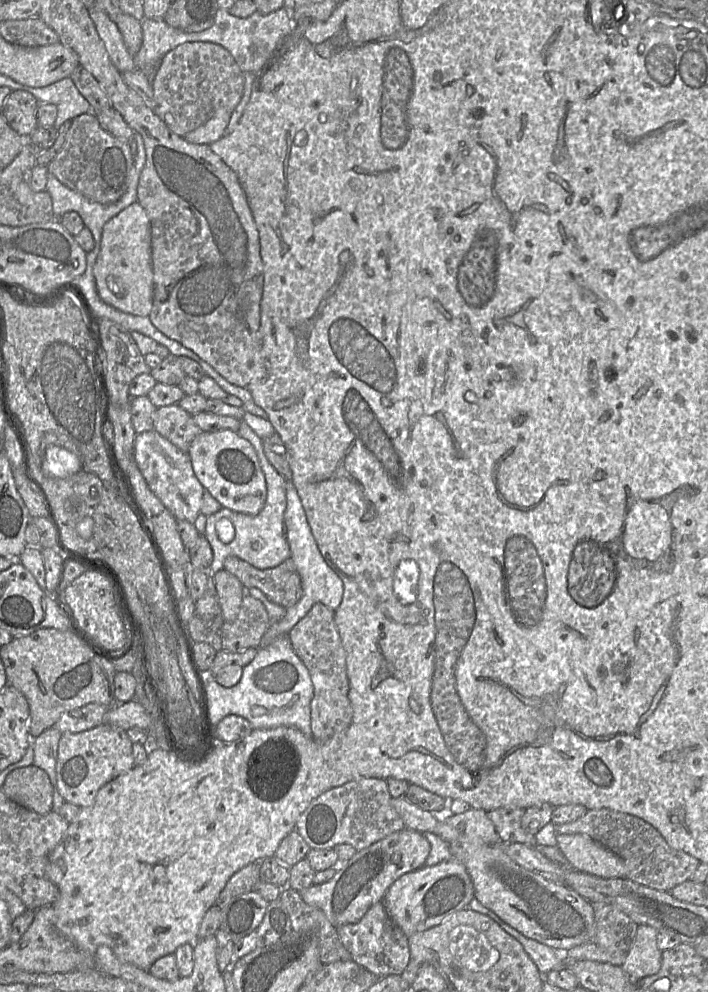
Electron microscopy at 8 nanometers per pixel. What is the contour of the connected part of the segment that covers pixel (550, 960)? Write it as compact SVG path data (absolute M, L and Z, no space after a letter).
M475 898L470 901L467 908L488 916L494 920L506 933L515 938L523 946L525 952L534 962L542 975L546 975L552 970L565 967L567 963L567 950L554 949L524 936L519 931L506 924L495 913L483 906Z

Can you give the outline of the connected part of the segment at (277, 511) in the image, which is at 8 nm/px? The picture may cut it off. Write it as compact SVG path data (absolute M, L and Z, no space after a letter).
M241 420L237 434L253 446L265 475L267 497L262 510L257 515L248 515L222 508L207 517L204 537L213 551L213 560L208 570L208 576L224 569L224 561L229 556L236 556L255 568L273 568L291 558L291 551L287 542L284 513L287 505L285 479L267 460L260 439L254 431Z

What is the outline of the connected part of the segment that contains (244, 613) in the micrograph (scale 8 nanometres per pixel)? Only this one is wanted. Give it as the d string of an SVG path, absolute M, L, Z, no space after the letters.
M243 587L243 599L234 621L222 625L222 649L240 653L248 648L259 648L262 638L271 625L263 603L249 595Z

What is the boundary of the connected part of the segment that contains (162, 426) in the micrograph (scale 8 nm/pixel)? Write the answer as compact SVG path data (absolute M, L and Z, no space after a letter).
M178 404L157 408L154 430L186 454L192 441L202 432L195 424L193 415Z

